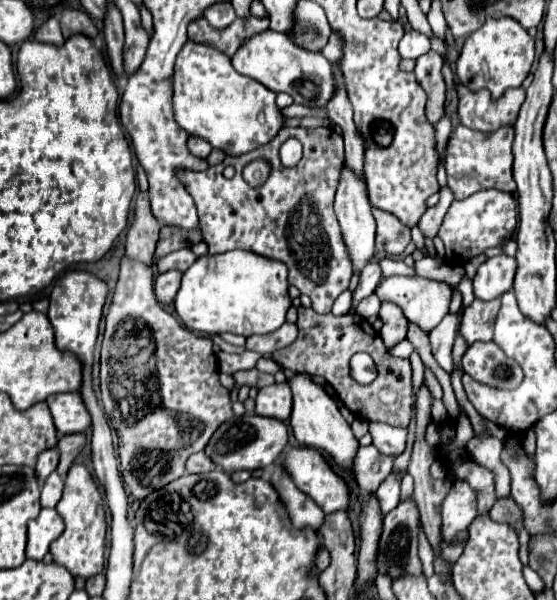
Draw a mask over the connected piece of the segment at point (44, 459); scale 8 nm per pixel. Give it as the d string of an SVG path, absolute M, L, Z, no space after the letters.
M52 447L52 449L46 449L40 453L38 457L38 463L36 463L36 473L40 477L40 481L44 481L56 467L58 467L58 447Z

